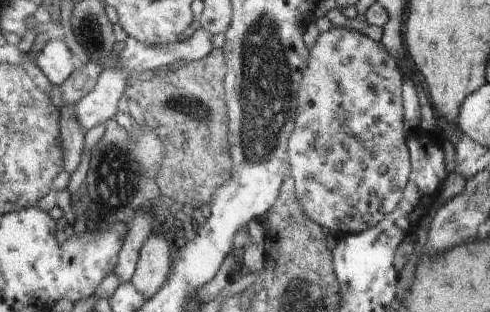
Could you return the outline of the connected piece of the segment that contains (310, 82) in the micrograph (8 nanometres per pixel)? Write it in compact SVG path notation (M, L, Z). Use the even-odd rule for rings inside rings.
M332 27L318 35L305 67L306 71L301 72L301 79L296 82L298 110L287 145L287 163L295 197L304 214L320 227L340 235L362 233L378 225L396 209L410 177L410 153L406 149L402 123L402 73L381 41L344 27Z

